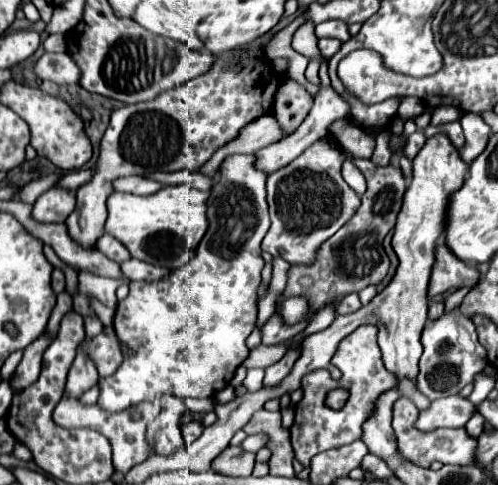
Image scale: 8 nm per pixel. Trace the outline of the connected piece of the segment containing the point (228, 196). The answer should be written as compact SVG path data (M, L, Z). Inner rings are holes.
M232 154L232 156L226 156L224 162L220 164L220 174L214 178L214 184L210 188L210 196L208 196L208 230L204 234L204 238L200 240L200 246L196 248L192 260L182 268L182 270L174 270L170 276L158 280L158 282L130 282L130 294L118 302L116 306L116 316L114 316L114 330L118 334L118 338L130 346L136 354L132 358L126 358L122 362L122 366L108 378L100 378L100 400L98 404L108 410L108 412L118 412L118 410L124 410L128 406L134 406L138 402L144 402L144 400L150 400L154 402L158 398L158 394L164 394L164 392L174 392L176 396L180 398L212 398L216 396L220 390L224 390L236 368L248 358L248 348L246 348L246 338L250 336L250 332L254 330L254 324L256 324L256 314L258 314L258 304L256 304L256 290L260 286L260 272L264 268L264 260L260 256L260 242L264 238L264 234L268 232L270 228L270 218L268 218L268 204L266 204L266 174L262 170L256 170L256 156L254 154Z

